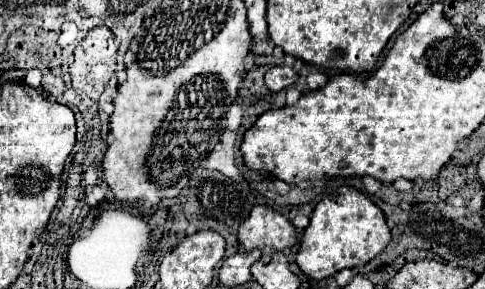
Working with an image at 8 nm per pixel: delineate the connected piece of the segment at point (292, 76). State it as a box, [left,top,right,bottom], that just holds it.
[265,66,297,92]

